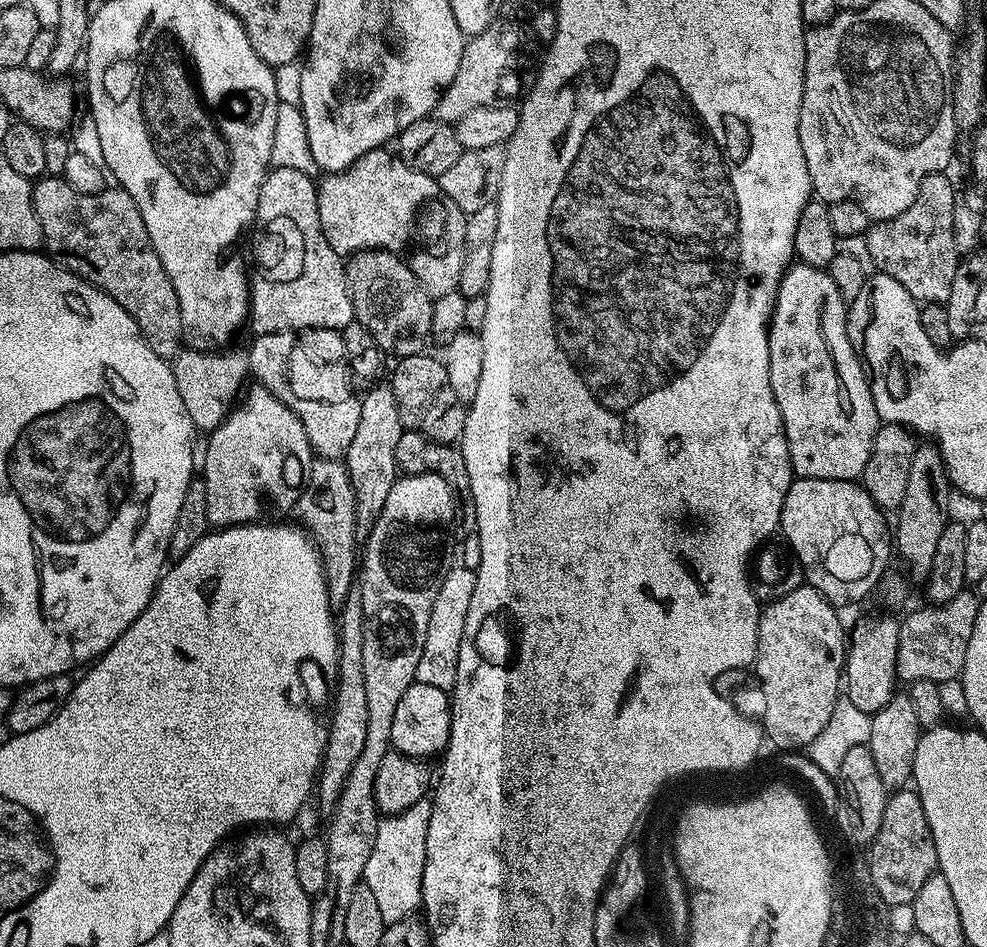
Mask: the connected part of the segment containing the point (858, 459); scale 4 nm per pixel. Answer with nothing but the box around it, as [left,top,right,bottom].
[768,262,882,481]

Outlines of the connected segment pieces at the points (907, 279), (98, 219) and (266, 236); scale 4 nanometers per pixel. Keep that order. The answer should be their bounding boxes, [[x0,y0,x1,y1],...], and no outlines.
[[866,172,961,304],[32,175,186,361],[250,167,354,334]]

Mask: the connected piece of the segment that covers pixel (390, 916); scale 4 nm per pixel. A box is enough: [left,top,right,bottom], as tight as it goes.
[362,798,431,925]

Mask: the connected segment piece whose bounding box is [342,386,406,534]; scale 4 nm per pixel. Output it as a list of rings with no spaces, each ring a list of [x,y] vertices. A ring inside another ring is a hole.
[[[372,386],[364,398],[359,401],[361,413],[359,415],[358,430],[355,431],[349,450],[342,457],[343,463],[348,465],[350,482],[354,486],[356,495],[356,530],[357,533],[367,533],[374,526],[378,514],[382,510],[382,502],[386,502],[386,494],[390,486],[398,479],[398,469],[394,450],[398,446],[398,438],[406,429],[398,418],[398,406],[394,402],[391,387],[376,388]]]

